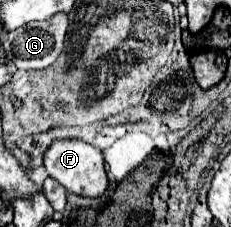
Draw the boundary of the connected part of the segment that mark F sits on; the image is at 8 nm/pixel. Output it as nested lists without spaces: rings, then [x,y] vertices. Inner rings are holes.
[[[55,139],[51,147],[45,151],[45,169],[47,173],[59,181],[67,191],[81,195],[103,195],[109,183],[107,173],[103,169],[103,153],[83,139]]]

